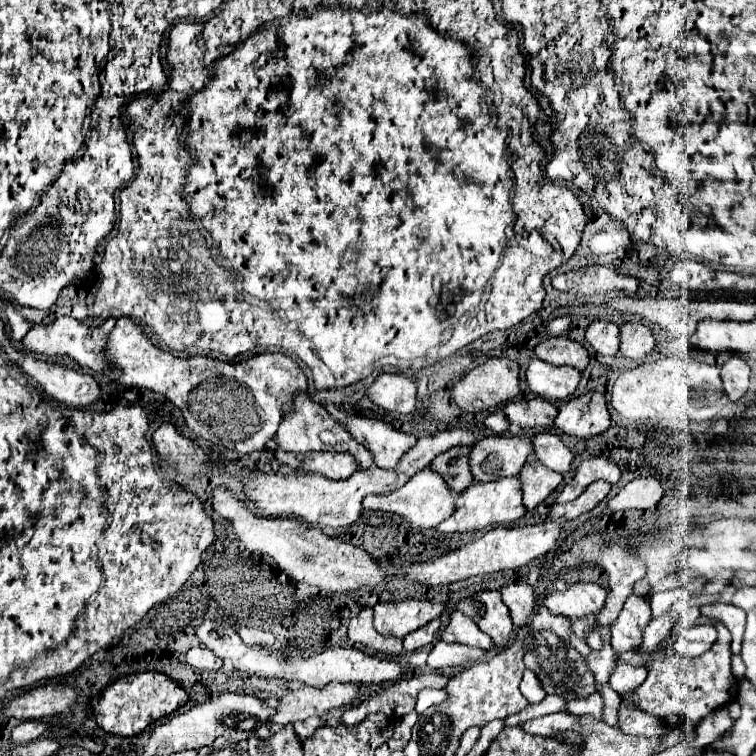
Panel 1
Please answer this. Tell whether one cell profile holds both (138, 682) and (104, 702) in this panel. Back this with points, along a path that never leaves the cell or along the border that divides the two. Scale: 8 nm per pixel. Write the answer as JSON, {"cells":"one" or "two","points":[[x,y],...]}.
{"cells":"one","points":[[115,700]]}

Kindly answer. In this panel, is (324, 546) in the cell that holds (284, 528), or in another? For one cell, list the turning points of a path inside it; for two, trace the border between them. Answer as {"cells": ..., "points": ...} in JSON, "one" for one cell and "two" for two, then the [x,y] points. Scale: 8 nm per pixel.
{"cells":"one","points":[[301,545]]}

